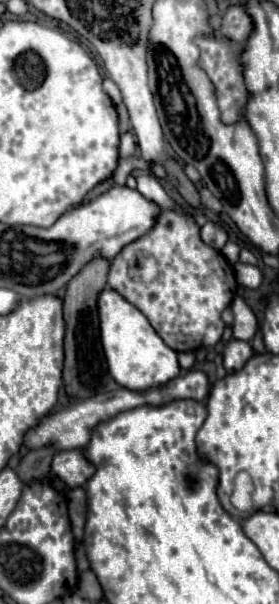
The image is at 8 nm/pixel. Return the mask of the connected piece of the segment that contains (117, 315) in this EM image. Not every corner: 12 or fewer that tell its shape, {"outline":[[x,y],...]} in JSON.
{"outline":[[117,291],[99,297],[111,377],[145,393],[179,377],[173,351]]}

